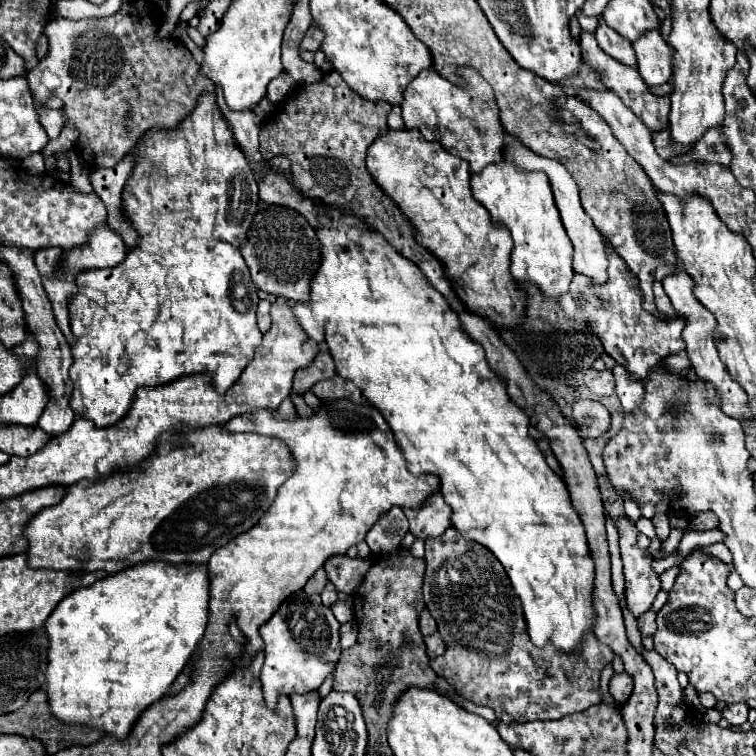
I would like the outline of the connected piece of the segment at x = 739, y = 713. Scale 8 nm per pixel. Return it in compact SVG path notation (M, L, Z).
M746 703L726 705L726 707L722 709L722 717L724 717L730 725L738 727L738 725L742 725L742 723L748 721L748 705L746 705Z

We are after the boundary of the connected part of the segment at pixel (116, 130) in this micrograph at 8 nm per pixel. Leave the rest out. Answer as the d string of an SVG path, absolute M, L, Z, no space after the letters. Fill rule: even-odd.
M126 1L112 17L78 21L56 17L44 27L48 55L26 73L36 105L50 97L62 99L66 119L80 131L76 149L92 167L114 167L136 145L144 131L150 127L176 127L196 107L196 99L202 93L214 93L214 81L200 75L200 67L186 45L174 37L158 35L160 25L152 11L154 7L146 1Z

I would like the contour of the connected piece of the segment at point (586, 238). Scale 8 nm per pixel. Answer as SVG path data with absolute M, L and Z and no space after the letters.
M510 137L510 147L506 149L506 155L522 169L528 169L528 171L544 171L550 179L550 185L552 185L552 191L554 191L554 199L556 199L556 207L560 211L560 217L562 217L562 223L568 231L568 237L574 245L574 259L572 259L572 269L576 273L582 273L586 277L592 279L592 283L606 283L608 279L608 257L606 257L606 249L604 249L604 239L600 235L600 231L594 227L592 219L586 215L586 211L582 209L580 205L580 197L578 197L578 185L574 181L574 177L566 171L566 167L558 161L550 161L546 157L540 157L540 155L534 155L534 151L530 151L528 147L522 147L514 137Z

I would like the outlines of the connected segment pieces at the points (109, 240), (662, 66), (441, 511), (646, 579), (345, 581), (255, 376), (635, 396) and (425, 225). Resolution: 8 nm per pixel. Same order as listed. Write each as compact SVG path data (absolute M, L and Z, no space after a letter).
M104 223L90 233L90 241L84 247L74 247L64 253L62 267L66 271L80 273L84 269L98 269L98 267L114 267L122 263L126 257L126 245L122 237Z
M646 31L632 47L636 51L638 71L646 85L668 83L672 75L672 47L662 39L660 31Z
M436 493L428 499L426 505L418 509L404 509L404 515L410 521L410 533L416 539L428 539L428 537L440 537L452 523L450 515L452 509L444 501L442 493Z
M626 517L618 521L620 549L626 579L626 607L634 617L640 617L652 607L652 601L660 589L660 579L652 571L652 557L636 545L638 529Z
M334 555L324 563L328 579L340 593L350 595L362 583L366 571L370 569L372 559L350 559L346 555Z
M276 299L270 309L272 315L272 327L268 333L264 333L262 343L256 347L254 359L248 363L248 367L242 371L240 379L232 387L230 399L238 399L242 405L248 405L250 409L278 409L282 399L290 395L292 379L298 369L308 367L320 353L320 345L312 341L306 331L296 321L288 299Z
M616 365L612 369L616 379L616 395L620 397L622 409L625 413L634 411L642 403L644 393L644 381L632 381L628 371L622 365Z
M388 129L368 149L366 167L378 187L410 219L418 243L442 261L452 291L462 305L498 327L522 323L526 299L522 299L522 285L510 279L510 231L494 227L490 213L472 197L468 163L444 151L440 143L422 139L420 131Z

